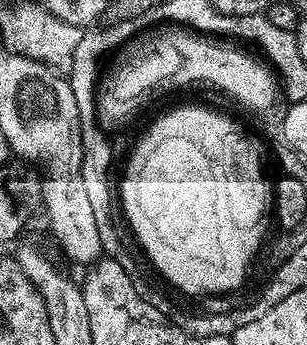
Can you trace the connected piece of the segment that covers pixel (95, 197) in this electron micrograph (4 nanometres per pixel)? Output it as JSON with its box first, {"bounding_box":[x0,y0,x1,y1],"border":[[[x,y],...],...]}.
{"bounding_box":[69,28,126,257],"border":[[[94,28],[87,29],[83,33],[80,44],[76,47],[76,53],[72,55],[72,68],[69,72],[72,96],[76,96],[76,112],[78,113],[78,127],[80,128],[80,140],[82,141],[82,179],[88,191],[88,201],[92,203],[92,212],[96,212],[96,228],[100,228],[100,240],[103,251],[116,249],[117,257],[124,257],[126,250],[122,247],[122,238],[114,227],[114,218],[110,215],[110,161],[114,158],[114,150],[106,139],[107,131],[98,124],[98,113],[94,103],[94,95],[98,92],[98,79],[100,71],[108,56],[113,55],[111,46],[94,46]]]}

